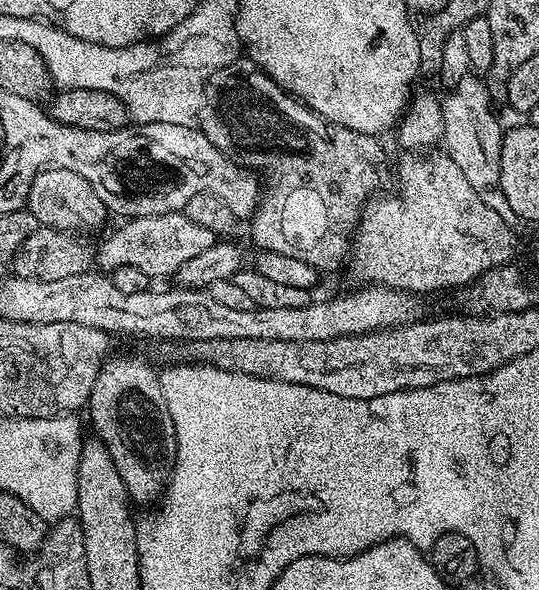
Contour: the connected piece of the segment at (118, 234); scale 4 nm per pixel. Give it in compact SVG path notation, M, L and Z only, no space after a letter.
M182 212L130 218L119 224L121 226L101 244L100 250L98 246L98 266L100 262L101 271L111 272L129 265L144 272L151 280L164 278L167 274L174 276L186 260L200 255L214 243L211 232L198 228L198 224L194 224Z

